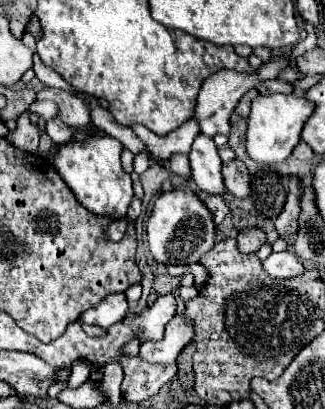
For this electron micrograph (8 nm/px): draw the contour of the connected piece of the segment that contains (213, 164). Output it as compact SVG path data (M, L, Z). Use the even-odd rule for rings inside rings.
M198 134L188 158L192 166L192 178L200 190L220 196L226 194L226 186L222 180L222 160L210 136Z

